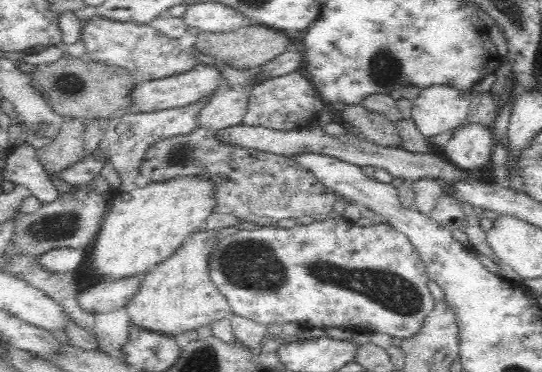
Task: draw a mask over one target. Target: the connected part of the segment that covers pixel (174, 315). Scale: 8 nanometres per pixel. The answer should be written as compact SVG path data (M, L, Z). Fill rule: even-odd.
M202 228L193 232L170 258L143 273L138 290L126 304L131 324L176 336L184 330L197 330L214 320L229 318L229 302L216 288L209 271L210 257L221 238L220 228Z

